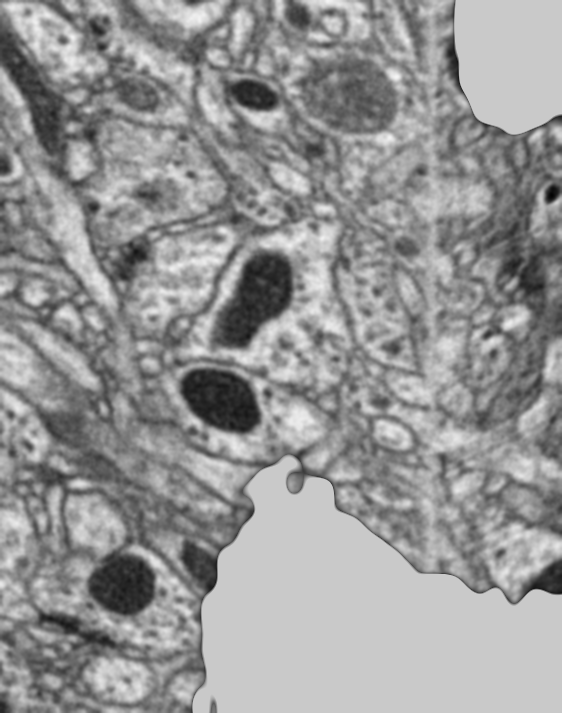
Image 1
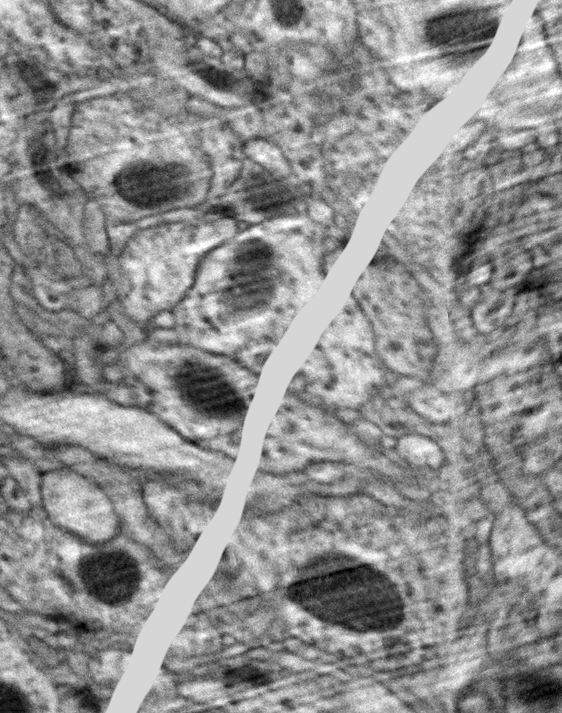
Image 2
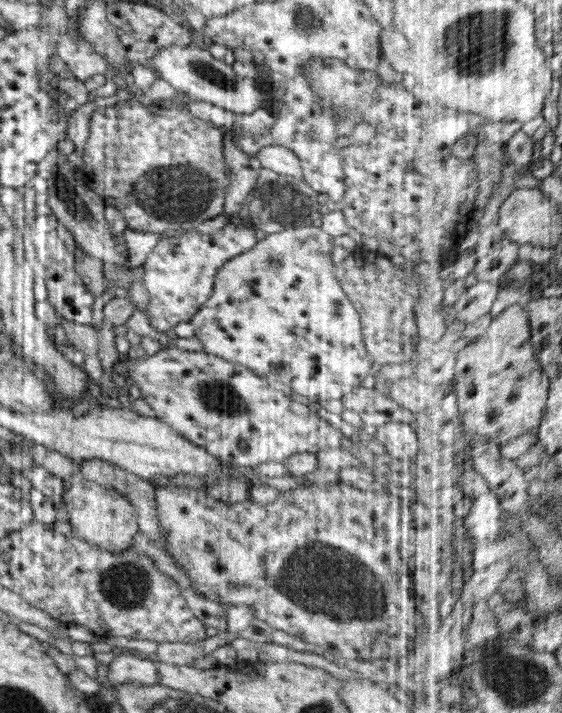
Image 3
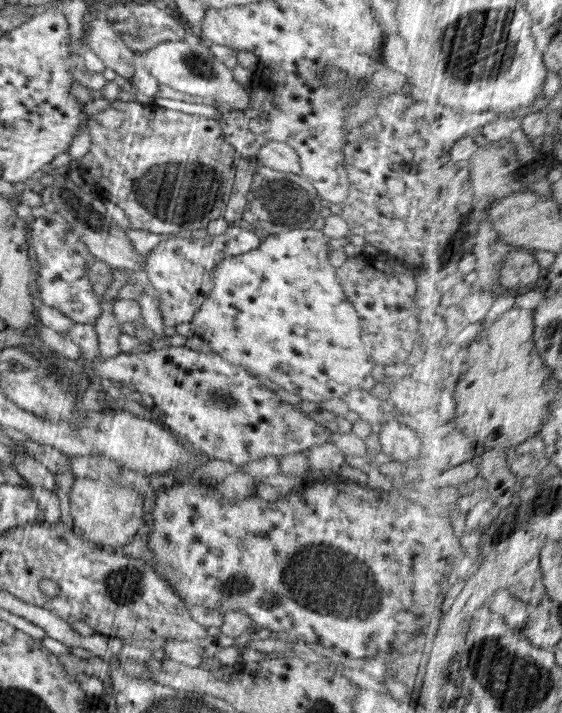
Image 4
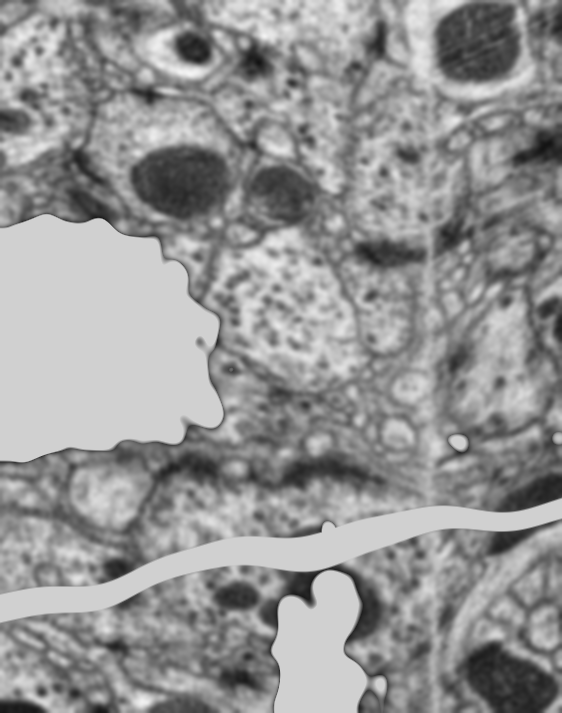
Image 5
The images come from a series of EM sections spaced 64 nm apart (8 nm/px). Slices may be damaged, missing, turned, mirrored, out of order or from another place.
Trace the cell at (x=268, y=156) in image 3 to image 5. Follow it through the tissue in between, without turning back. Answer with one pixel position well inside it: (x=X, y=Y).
(x=275, y=139)

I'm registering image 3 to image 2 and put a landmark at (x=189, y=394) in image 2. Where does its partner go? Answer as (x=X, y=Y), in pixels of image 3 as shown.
(x=201, y=401)

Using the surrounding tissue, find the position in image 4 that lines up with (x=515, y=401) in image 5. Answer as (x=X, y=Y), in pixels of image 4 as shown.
(x=518, y=416)

